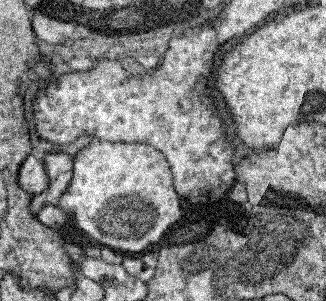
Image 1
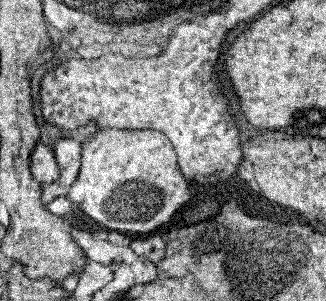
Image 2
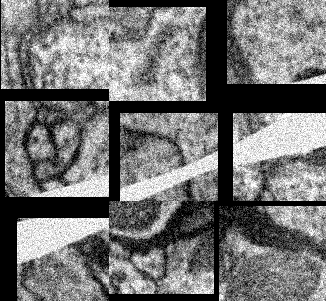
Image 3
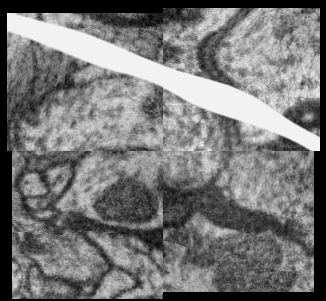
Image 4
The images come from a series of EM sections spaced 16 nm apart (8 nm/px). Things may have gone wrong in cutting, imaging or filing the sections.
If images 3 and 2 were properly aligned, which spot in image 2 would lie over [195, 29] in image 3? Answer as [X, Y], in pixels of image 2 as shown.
[217, 43]

